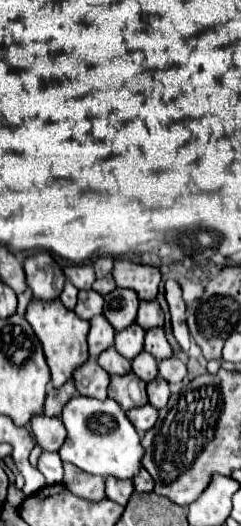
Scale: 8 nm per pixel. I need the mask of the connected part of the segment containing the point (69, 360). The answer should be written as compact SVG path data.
M33 298L25 310L25 320L31 324L35 336L39 338L41 346L43 346L43 352L45 352L45 358L47 358L47 364L49 364L49 370L51 370L51 382L55 388L63 386L73 370L77 366L81 366L89 354L87 354L87 332L89 332L89 322L87 320L81 320L73 310L67 310L63 308L61 300L37 300Z

